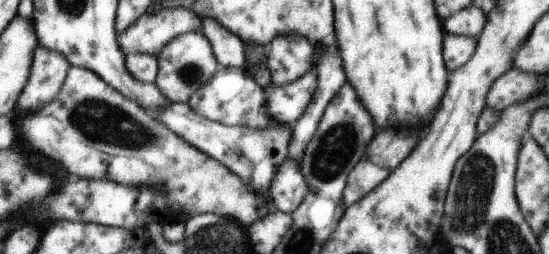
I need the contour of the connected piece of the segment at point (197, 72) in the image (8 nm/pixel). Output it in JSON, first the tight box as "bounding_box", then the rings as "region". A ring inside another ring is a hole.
{"bounding_box":[154,31,219,103],"region":[[[192,31],[176,37],[156,55],[158,74],[154,84],[171,103],[187,103],[203,83],[209,81],[219,68],[209,40],[200,32]]]}

